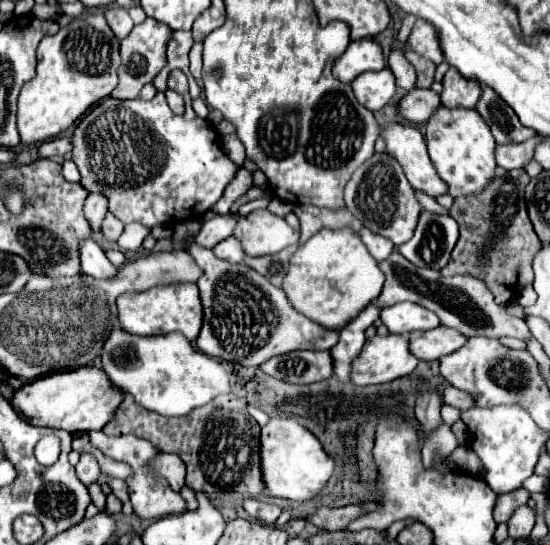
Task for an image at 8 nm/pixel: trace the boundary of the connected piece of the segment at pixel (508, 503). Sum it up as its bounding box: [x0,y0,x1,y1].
[494,487,530,523]

